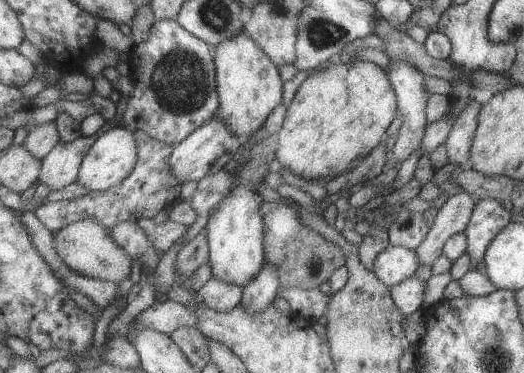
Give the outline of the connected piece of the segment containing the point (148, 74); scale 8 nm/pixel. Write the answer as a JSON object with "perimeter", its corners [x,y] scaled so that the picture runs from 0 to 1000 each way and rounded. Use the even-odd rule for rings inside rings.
{"perimeter":[[[300,54],[286,91],[288,105],[263,121],[254,142],[254,185],[261,196],[261,214],[256,220],[258,247],[248,260],[244,287],[229,322],[248,349],[273,349],[303,378],[342,389],[376,346],[420,314],[424,282],[410,129],[389,105],[361,88],[342,54]]]}

